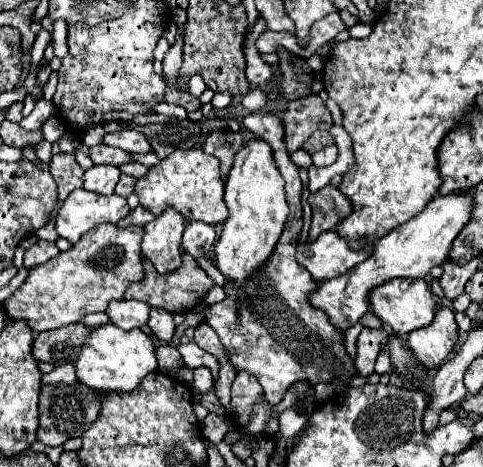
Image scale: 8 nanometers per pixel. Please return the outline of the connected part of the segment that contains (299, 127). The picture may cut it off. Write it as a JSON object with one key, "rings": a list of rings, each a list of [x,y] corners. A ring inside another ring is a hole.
{"rings":[[[309,95],[299,101],[291,101],[283,113],[285,125],[285,143],[293,153],[303,147],[303,143],[319,129],[329,131],[333,127],[331,113],[319,95]]]}

